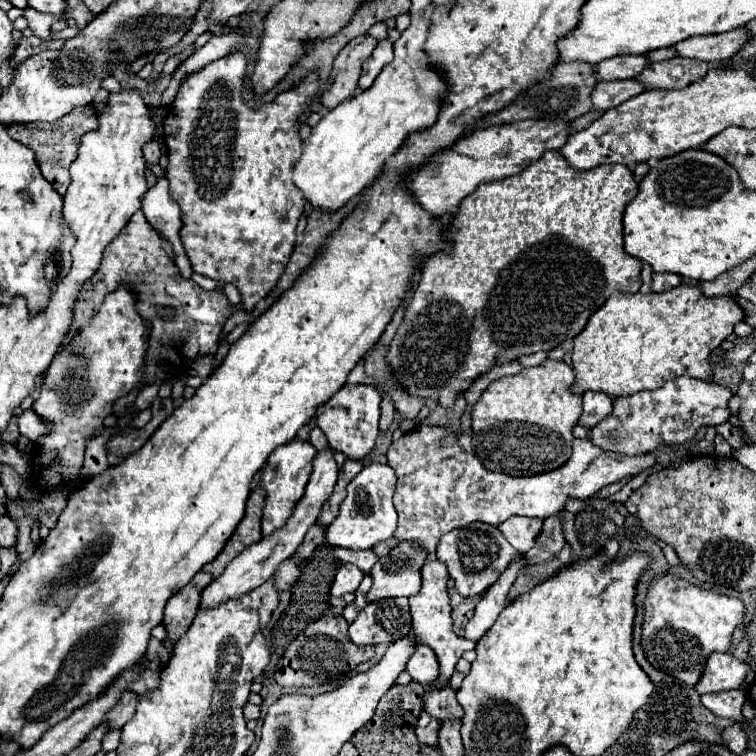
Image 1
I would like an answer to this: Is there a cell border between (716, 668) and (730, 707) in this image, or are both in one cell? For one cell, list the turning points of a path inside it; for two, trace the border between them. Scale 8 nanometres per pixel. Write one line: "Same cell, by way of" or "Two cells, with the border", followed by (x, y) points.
Two cells, with the border (701, 695), (722, 692), (725, 690), (741, 689)

